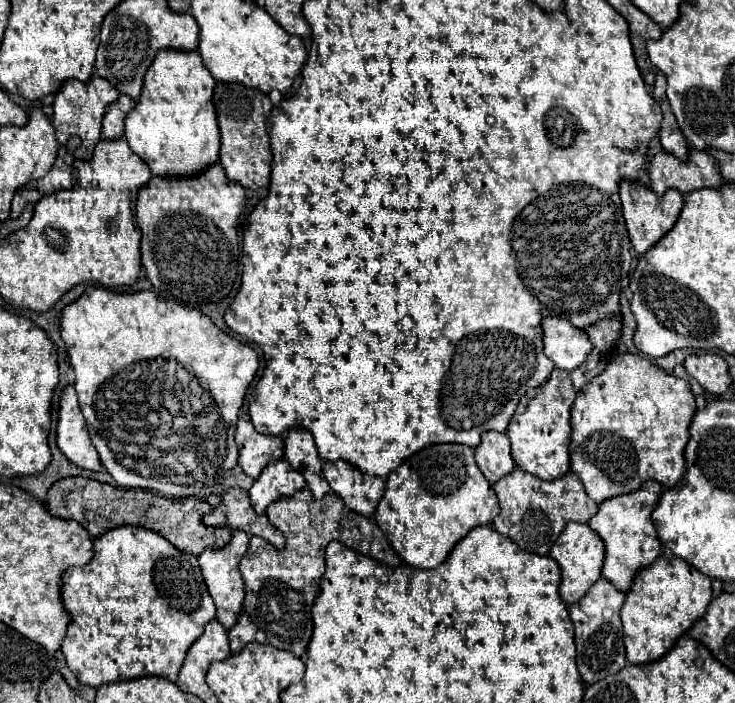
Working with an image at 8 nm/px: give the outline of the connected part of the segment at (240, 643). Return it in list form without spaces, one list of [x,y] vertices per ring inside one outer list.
[[[241,613],[239,621],[235,623],[235,627],[229,631],[229,639],[231,639],[231,653],[237,655],[247,643],[253,643],[257,635],[257,627],[253,625],[253,621],[249,619],[247,613]]]

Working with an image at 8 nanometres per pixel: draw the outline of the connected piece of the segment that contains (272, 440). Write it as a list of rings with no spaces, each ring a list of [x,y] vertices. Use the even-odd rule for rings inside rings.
[[[239,419],[237,423],[237,435],[235,435],[237,447],[239,447],[239,465],[243,467],[245,475],[257,479],[267,467],[267,463],[279,461],[285,455],[285,443],[283,439],[273,435],[261,435],[255,431],[251,421]]]

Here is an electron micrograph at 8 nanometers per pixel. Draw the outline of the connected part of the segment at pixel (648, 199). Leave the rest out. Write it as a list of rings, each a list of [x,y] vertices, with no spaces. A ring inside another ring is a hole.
[[[623,181],[619,195],[623,201],[623,217],[627,223],[633,249],[637,251],[637,255],[645,255],[667,231],[673,229],[683,207],[683,195],[675,189],[669,189],[663,197],[657,197],[649,187],[643,187],[641,183],[633,183],[633,181]]]

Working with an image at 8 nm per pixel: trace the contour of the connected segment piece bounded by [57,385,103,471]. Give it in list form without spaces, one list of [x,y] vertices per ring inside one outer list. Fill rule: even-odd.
[[[67,385],[61,395],[59,423],[57,423],[57,445],[65,453],[65,457],[83,469],[101,471],[103,465],[99,455],[89,439],[85,417],[81,415],[77,393],[73,385]]]

